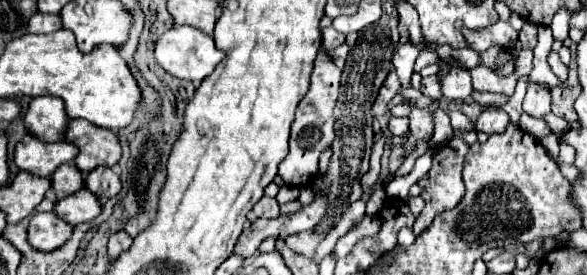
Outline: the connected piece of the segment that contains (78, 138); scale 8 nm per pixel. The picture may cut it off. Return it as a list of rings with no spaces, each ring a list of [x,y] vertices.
[[[70,120],[64,130],[64,140],[78,146],[74,164],[82,174],[88,174],[96,166],[114,166],[122,156],[118,136],[86,120]]]

